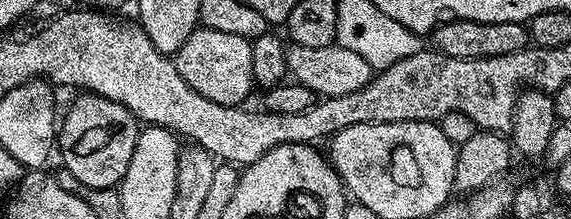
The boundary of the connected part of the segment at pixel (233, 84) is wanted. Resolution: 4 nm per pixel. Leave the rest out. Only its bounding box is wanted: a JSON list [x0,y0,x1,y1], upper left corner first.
[175,27,255,105]

